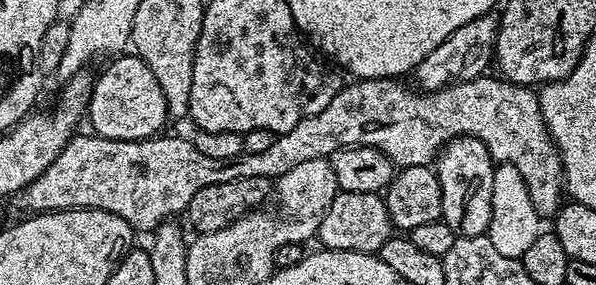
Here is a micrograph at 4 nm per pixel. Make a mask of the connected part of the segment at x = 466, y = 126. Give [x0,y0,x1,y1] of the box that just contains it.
[18,76,566,231]

